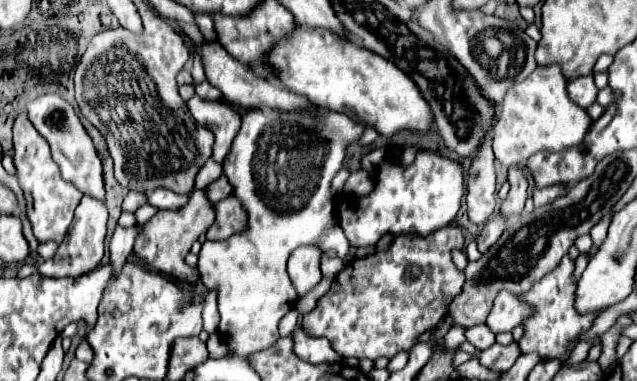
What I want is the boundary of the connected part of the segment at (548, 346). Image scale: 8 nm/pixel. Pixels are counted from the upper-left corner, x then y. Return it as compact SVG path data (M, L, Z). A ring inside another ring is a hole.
M564 256L560 260L560 264L552 272L548 272L540 282L536 282L528 292L518 294L518 300L524 302L524 304L528 304L534 310L522 322L524 336L518 342L522 354L536 352L544 360L560 358L564 362L568 358L568 344L572 340L576 340L582 332L586 332L590 328L592 320L596 318L596 314L584 314L584 318L580 318L580 316L574 314L576 284L572 280L572 270L574 270L574 262L570 260L570 256Z

